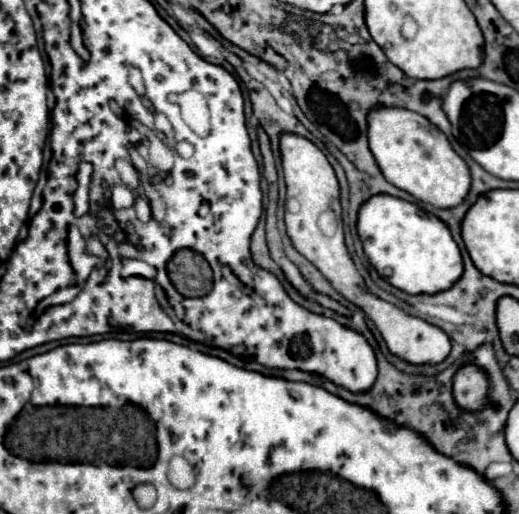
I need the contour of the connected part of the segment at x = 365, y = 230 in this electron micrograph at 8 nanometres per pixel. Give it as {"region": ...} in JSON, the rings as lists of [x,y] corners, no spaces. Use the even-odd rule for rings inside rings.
{"region":[[[391,195],[371,197],[361,205],[357,233],[365,255],[377,273],[385,277],[393,287],[409,295],[435,295],[447,291],[463,275],[461,251],[451,237],[449,227],[435,215],[419,209],[409,201]]]}

